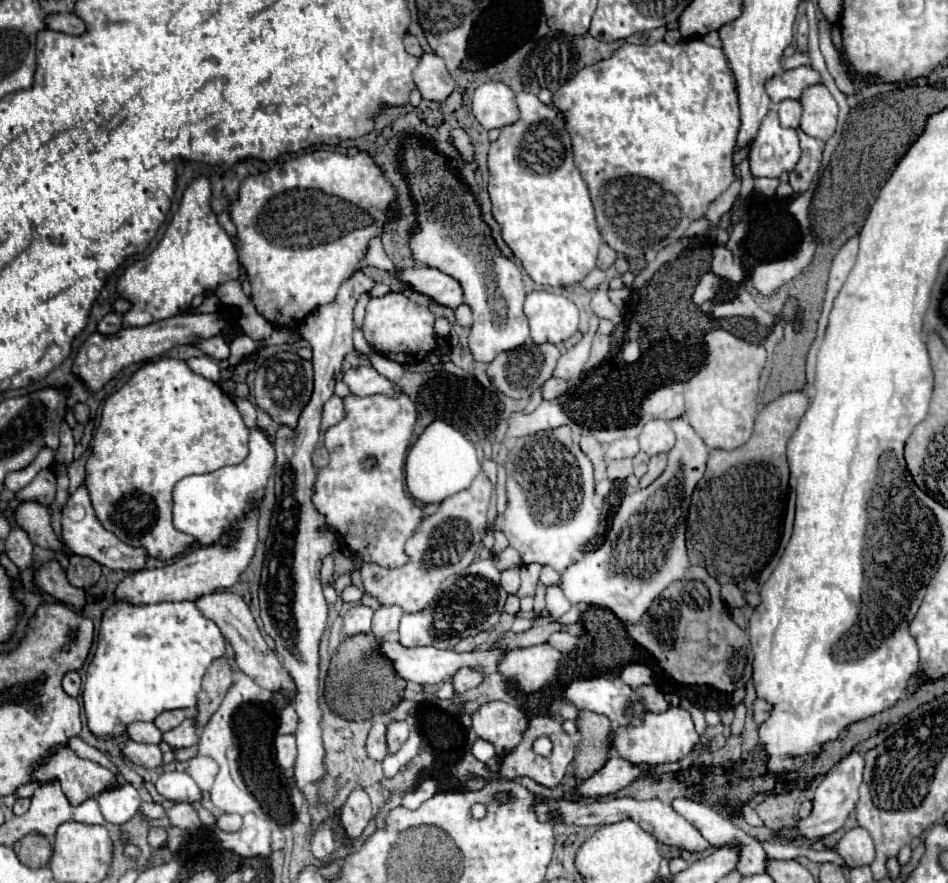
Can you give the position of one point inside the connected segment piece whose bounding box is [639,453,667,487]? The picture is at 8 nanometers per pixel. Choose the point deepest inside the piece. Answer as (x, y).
(657, 464)

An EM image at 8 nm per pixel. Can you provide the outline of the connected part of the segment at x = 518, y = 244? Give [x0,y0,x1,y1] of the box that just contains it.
[489,93,601,287]

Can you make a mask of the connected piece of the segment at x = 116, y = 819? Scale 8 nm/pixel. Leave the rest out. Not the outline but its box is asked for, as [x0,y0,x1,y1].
[97,781,141,825]

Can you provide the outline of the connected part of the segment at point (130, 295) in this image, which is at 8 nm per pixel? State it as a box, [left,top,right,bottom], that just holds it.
[117,179,239,327]

